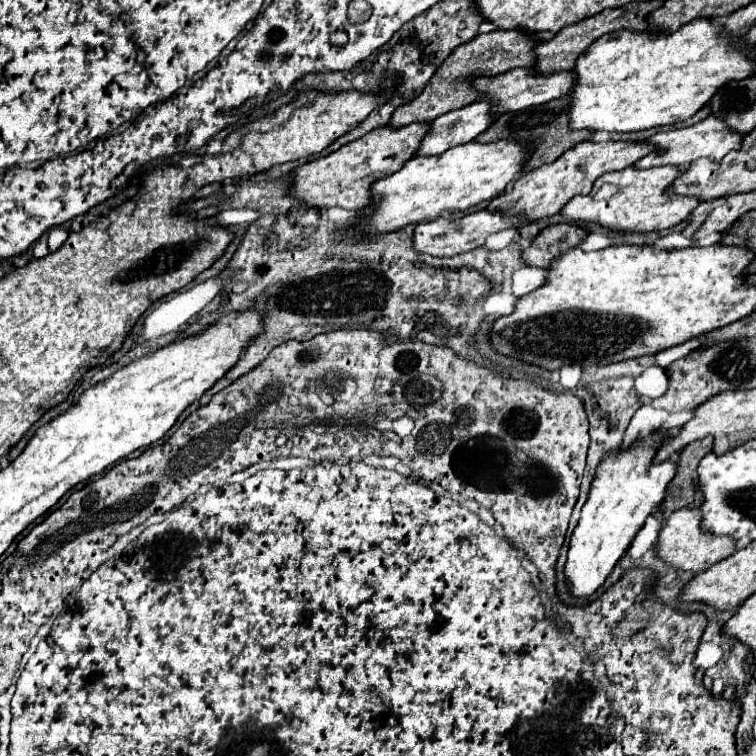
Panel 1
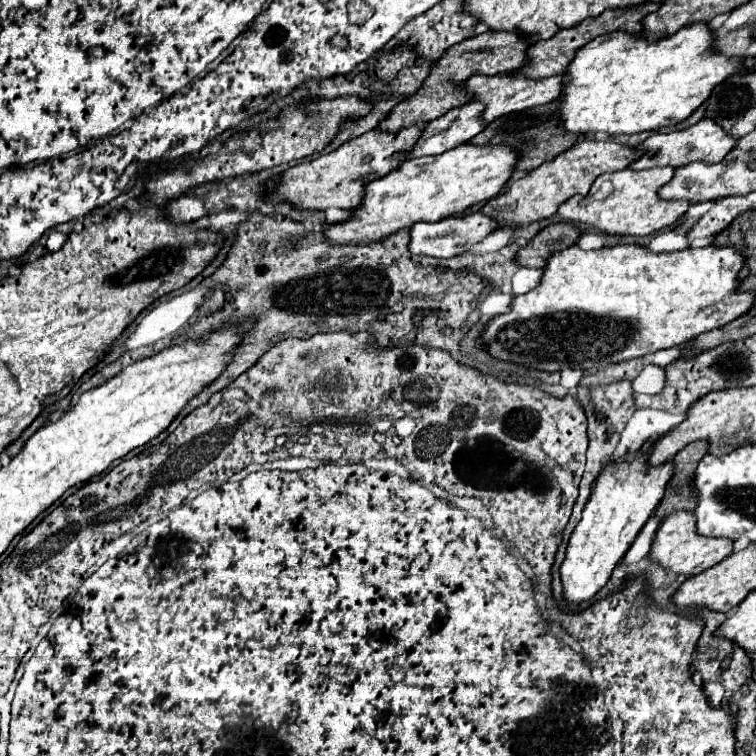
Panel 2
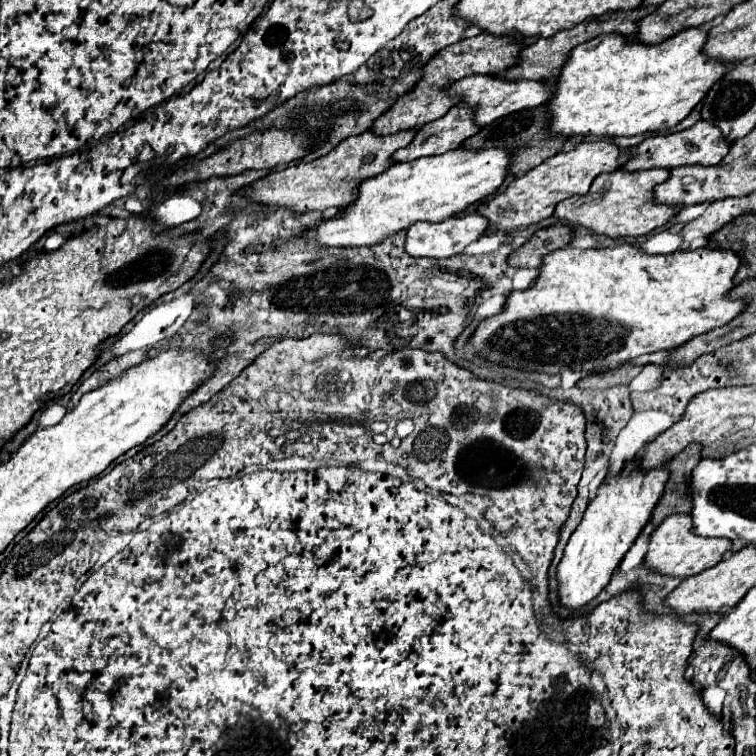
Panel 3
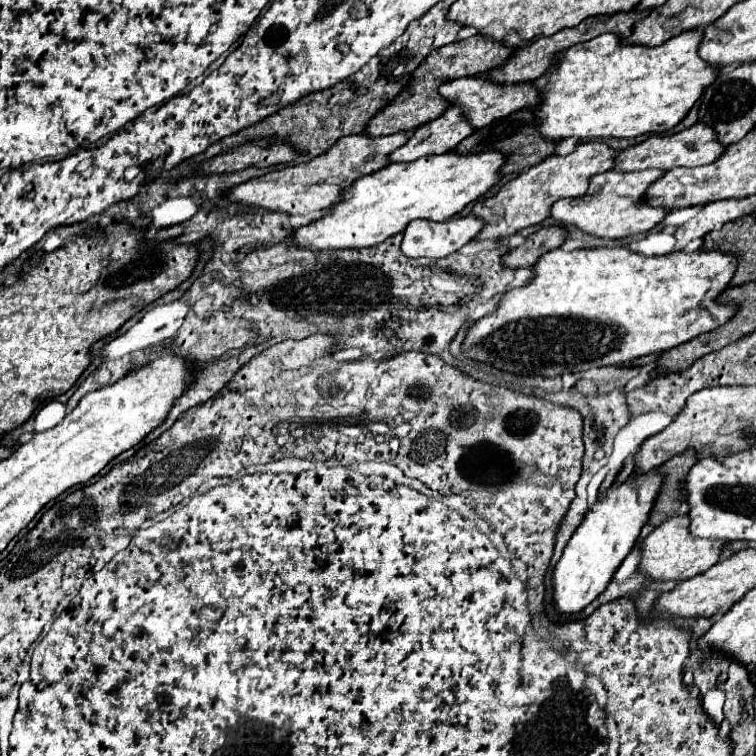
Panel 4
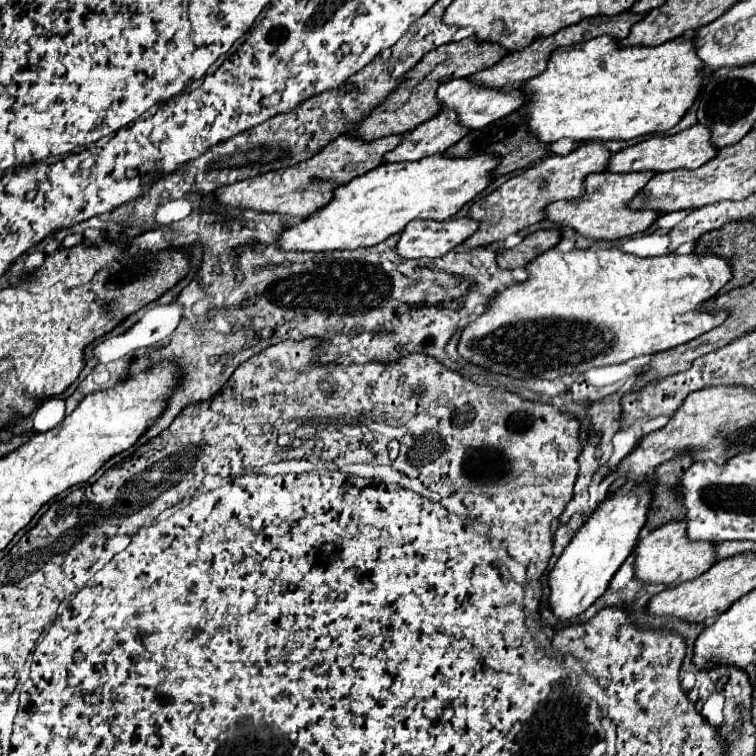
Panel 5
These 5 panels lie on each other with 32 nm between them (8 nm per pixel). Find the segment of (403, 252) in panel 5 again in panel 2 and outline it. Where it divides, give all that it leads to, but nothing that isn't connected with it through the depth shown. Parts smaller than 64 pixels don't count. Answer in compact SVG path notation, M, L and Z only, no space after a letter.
M474 212L474 214L466 214L462 218L448 218L448 220L440 220L440 222L416 222L410 228L410 242L408 242L408 250L416 256L434 256L434 258L452 258L456 254L462 254L468 250L470 244L480 242L484 236L488 236L490 232L494 232L498 228L496 220L484 216L482 212Z

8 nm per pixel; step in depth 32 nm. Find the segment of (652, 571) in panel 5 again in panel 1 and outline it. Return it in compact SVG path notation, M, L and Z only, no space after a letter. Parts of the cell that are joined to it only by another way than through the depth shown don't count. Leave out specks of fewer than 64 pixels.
M680 510L672 512L672 516L666 518L658 534L658 542L654 544L654 552L674 570L698 574L708 570L716 562L728 558L734 552L734 544L736 540L732 540L730 536L708 536L706 532L700 532L700 514L696 510Z

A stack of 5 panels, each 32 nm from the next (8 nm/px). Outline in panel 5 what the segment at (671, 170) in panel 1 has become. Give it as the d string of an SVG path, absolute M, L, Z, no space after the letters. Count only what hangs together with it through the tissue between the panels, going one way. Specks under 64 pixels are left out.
M600 172L600 174L588 174L584 184L586 192L584 196L576 200L560 200L552 202L544 208L546 220L552 224L558 224L562 228L572 228L578 234L592 238L592 240L618 240L624 236L634 236L638 232L644 232L660 214L652 210L640 210L634 212L628 208L628 202L632 196L644 188L652 172L634 172L634 174L612 174L612 172Z

